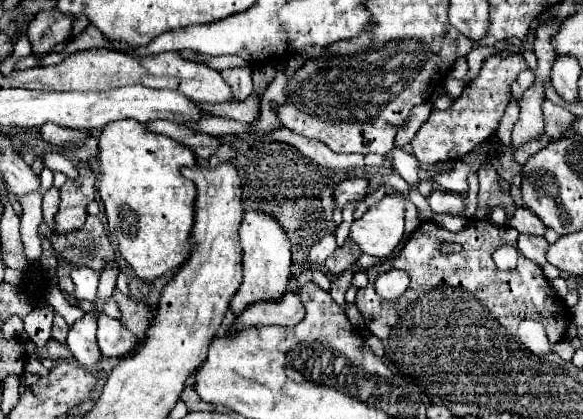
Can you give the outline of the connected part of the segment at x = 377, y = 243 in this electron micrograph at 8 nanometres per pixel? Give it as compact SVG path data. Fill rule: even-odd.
M390 193L368 207L368 211L350 225L350 239L362 253L388 257L404 235L404 197Z

